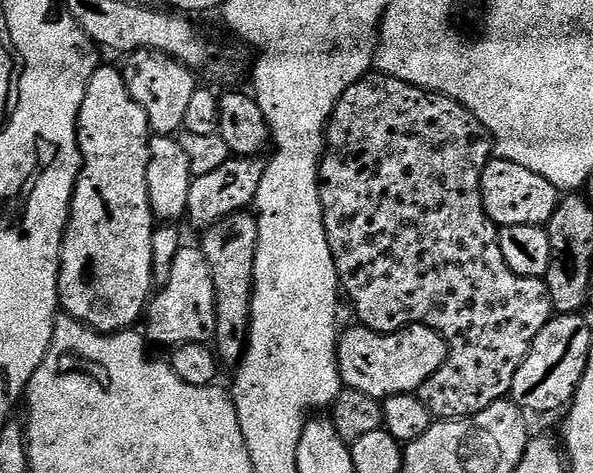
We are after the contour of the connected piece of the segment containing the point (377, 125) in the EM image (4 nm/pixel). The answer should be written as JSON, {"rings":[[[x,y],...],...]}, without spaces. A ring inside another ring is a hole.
{"rings":[[[371,72],[365,79],[357,81],[336,103],[330,121],[326,124],[326,136],[322,150],[322,165],[318,169],[320,203],[324,215],[324,227],[328,235],[328,247],[336,263],[338,283],[343,294],[350,296],[354,304],[354,313],[359,322],[377,333],[394,333],[399,327],[408,325],[427,325],[432,327],[446,340],[446,362],[418,388],[417,396],[424,407],[428,407],[431,418],[439,421],[459,421],[462,417],[471,417],[484,407],[503,400],[512,387],[512,379],[524,363],[536,335],[554,313],[554,304],[548,295],[548,287],[541,277],[521,277],[516,275],[504,263],[504,254],[498,242],[499,226],[486,214],[482,205],[482,172],[492,160],[492,138],[483,125],[458,101],[444,97],[440,93],[417,89],[415,85],[404,83],[385,73]]]}

